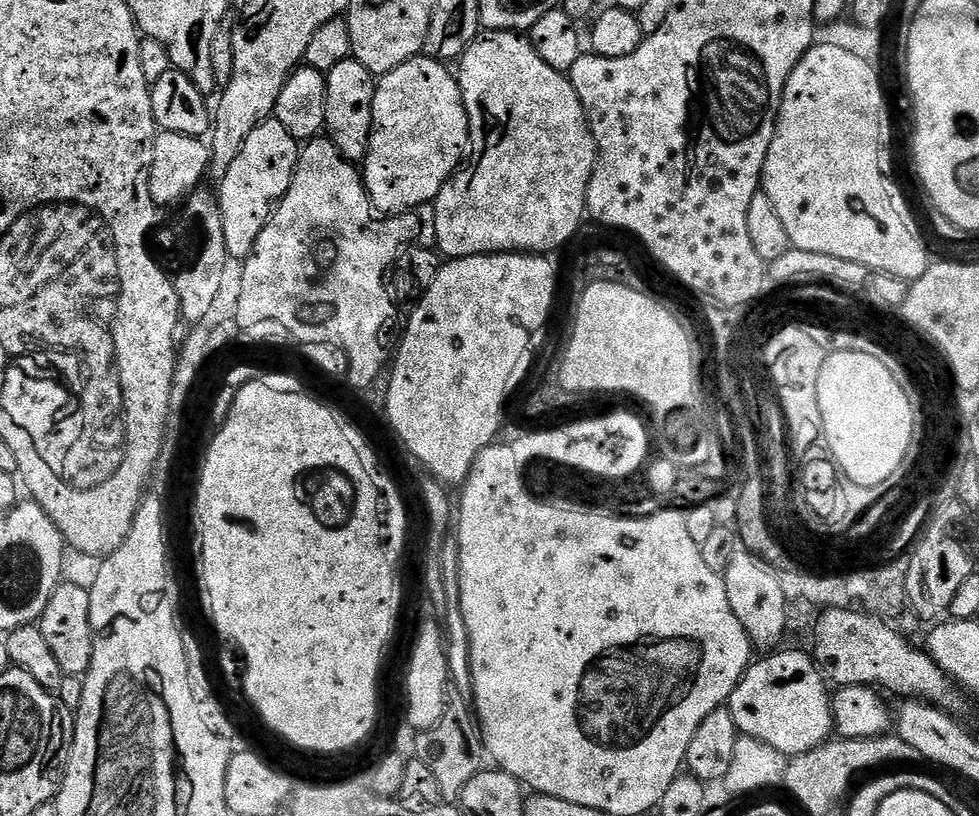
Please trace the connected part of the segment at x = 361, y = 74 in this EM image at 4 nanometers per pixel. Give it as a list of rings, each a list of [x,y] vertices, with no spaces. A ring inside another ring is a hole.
[[[354,58],[338,62],[338,66],[334,66],[334,70],[326,74],[326,118],[324,119],[326,136],[346,160],[360,162],[368,153],[374,118],[376,81],[377,77],[373,76],[370,70],[366,70],[362,62]]]

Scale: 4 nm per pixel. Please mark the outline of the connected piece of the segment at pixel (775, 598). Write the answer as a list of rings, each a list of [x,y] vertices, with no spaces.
[[[740,550],[729,563],[729,568],[725,570],[723,577],[726,598],[730,598],[730,606],[734,614],[738,614],[748,635],[759,647],[760,644],[764,648],[769,647],[768,649],[776,646],[771,644],[778,643],[788,628],[790,602],[778,582],[772,565],[747,550]]]

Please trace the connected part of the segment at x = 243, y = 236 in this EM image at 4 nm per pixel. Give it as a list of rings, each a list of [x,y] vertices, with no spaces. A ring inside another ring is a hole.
[[[274,118],[264,120],[254,134],[246,138],[238,158],[234,158],[230,170],[226,170],[226,178],[218,181],[222,234],[226,234],[226,250],[233,261],[247,260],[254,250],[254,242],[258,242],[258,234],[262,234],[266,222],[272,217],[272,209],[290,186],[300,149],[301,145],[282,122]]]

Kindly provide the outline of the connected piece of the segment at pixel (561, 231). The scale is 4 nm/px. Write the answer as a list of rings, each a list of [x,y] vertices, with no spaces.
[[[491,30],[485,31],[483,34],[477,36],[476,40],[466,49],[464,55],[460,57],[458,61],[458,79],[460,81],[460,89],[462,90],[462,98],[464,99],[464,105],[466,106],[466,114],[468,115],[468,127],[470,129],[470,136],[473,141],[484,140],[484,149],[477,154],[476,160],[469,159],[467,163],[463,165],[459,170],[453,174],[453,176],[447,180],[442,186],[442,190],[436,195],[434,201],[434,207],[431,209],[432,212],[432,228],[436,231],[436,241],[434,241],[435,247],[439,249],[445,257],[461,260],[467,256],[483,256],[485,254],[552,254],[555,248],[560,248],[576,231],[580,228],[580,219],[585,219],[586,209],[588,206],[588,187],[590,186],[590,178],[592,172],[596,168],[596,139],[592,137],[592,131],[588,125],[588,119],[584,113],[584,107],[582,102],[578,98],[578,94],[574,90],[571,79],[565,73],[554,70],[554,66],[550,66],[550,62],[542,62],[542,58],[534,50],[531,39],[527,35],[519,32],[494,32]]]

